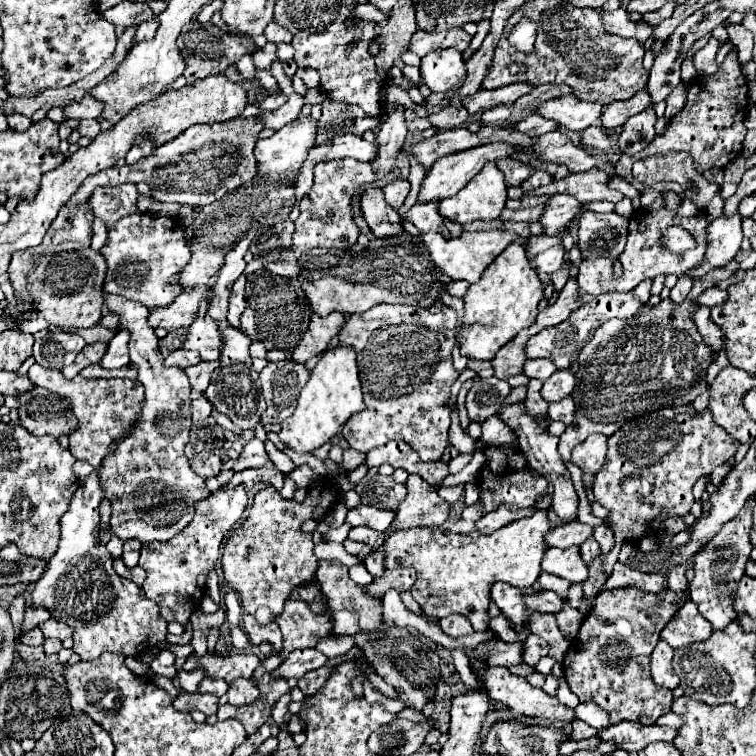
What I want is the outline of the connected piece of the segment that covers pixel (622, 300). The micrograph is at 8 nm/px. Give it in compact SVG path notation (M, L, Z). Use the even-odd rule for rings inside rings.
M610 291L606 295L598 295L592 303L580 307L578 311L574 311L564 323L556 325L556 327L546 327L544 331L540 331L538 335L530 337L528 341L528 347L526 347L526 355L530 359L536 359L536 357L546 357L550 359L556 369L568 369L572 367L574 359L578 357L578 351L582 351L582 347L592 339L592 333L602 325L606 323L608 319L614 319L614 317L620 317L620 319L630 319L634 313L638 313L640 309L644 307L642 301L638 301L634 297L632 291L628 293L616 293L616 291Z

